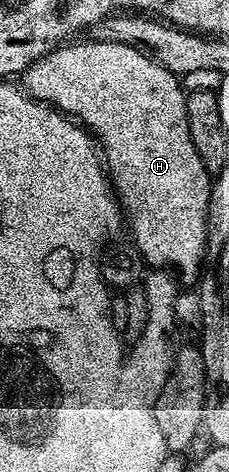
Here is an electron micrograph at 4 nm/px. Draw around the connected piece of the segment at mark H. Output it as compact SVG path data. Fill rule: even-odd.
M97 39L97 44L72 44L76 42L68 42L65 43L63 46L56 46L53 47L52 51L48 53L47 56L44 57L42 60L36 60L35 62L30 65L30 67L24 69L22 73L22 87L25 92L28 93L29 96L32 96L36 100L40 100L43 104L51 104L53 108L56 108L59 112L64 113L65 116L72 117L73 120L76 121L77 124L85 127L88 129L89 133L94 137L99 151L102 153L103 159L106 161L106 172L107 175L110 177L110 184L111 187L114 189L114 196L115 199L118 201L121 209L126 213L127 219L128 216L132 219L132 234L136 241L134 241L135 247L137 251L140 253L141 256L144 257L145 263L150 265L154 268L175 268L175 271L181 276L181 274L188 280L194 278L197 279L199 277L199 270L202 264L202 260L204 256L206 257L207 251L207 206L208 206L208 194L209 194L209 185L210 185L210 175L207 169L204 168L202 158L199 156L198 151L194 148L194 144L191 142L190 138L190 127L187 125L187 102L185 100L186 97L186 88L185 85L182 83L181 77L176 75L172 72L171 68L164 68L163 65L159 63L155 58L151 55L145 54L139 47L133 47L128 43L120 43L118 41L106 41L103 39Z

